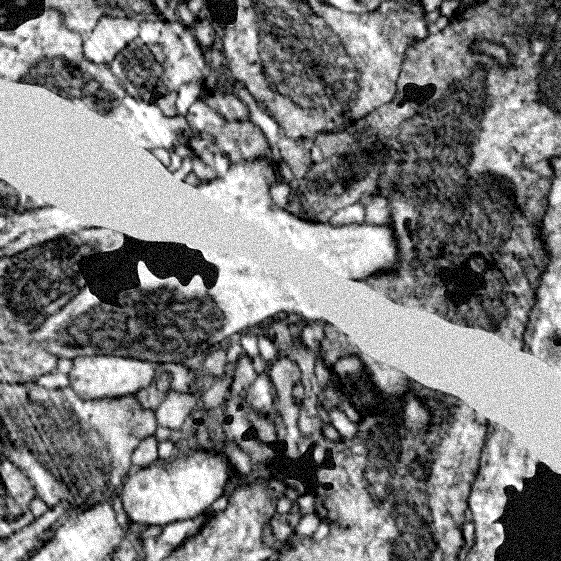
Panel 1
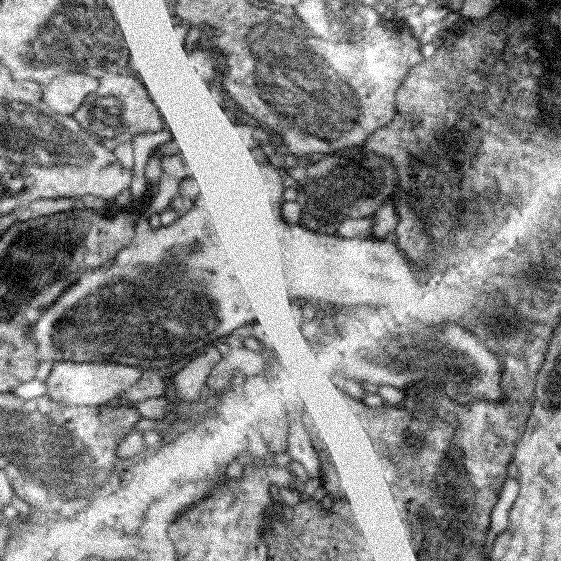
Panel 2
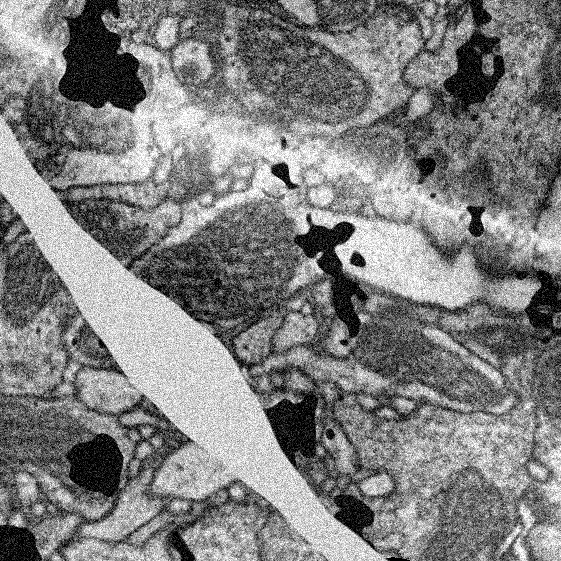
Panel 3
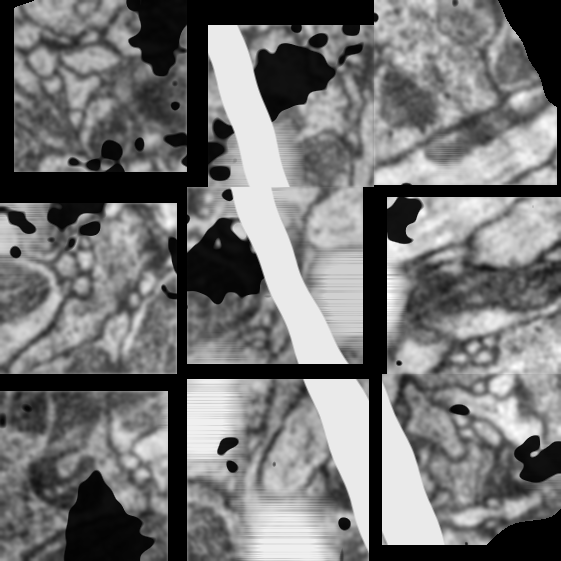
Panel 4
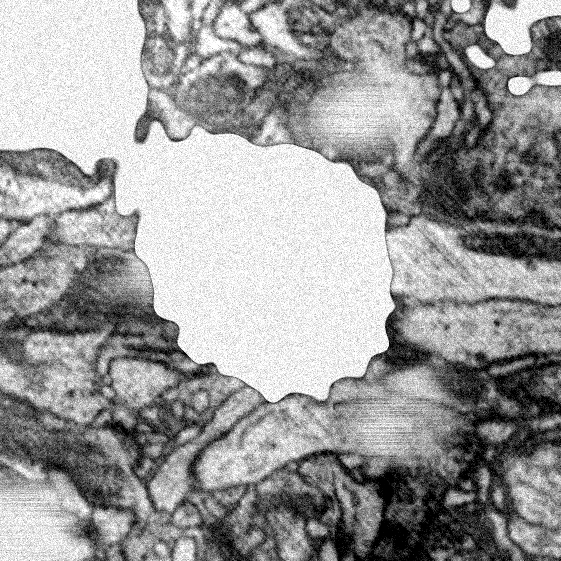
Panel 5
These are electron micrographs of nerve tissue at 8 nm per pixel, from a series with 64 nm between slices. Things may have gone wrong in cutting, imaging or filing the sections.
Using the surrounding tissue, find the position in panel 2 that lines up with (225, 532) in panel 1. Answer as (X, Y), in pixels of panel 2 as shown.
(237, 497)

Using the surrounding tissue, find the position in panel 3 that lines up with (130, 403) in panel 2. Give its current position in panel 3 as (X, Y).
(139, 413)

